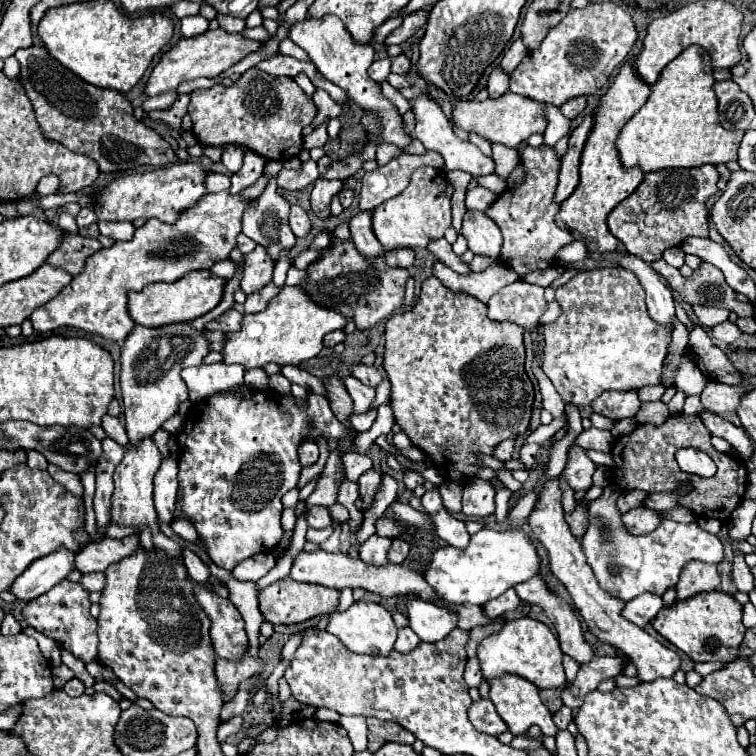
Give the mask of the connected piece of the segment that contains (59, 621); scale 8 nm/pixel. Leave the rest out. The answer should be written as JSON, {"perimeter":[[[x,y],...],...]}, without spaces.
{"perimeter":[[[62,581],[48,593],[36,597],[24,607],[24,619],[28,625],[32,625],[36,631],[52,637],[58,645],[70,649],[78,659],[84,663],[98,661],[98,635],[96,635],[96,619],[90,615],[90,601],[88,591],[82,589],[80,583]]]}

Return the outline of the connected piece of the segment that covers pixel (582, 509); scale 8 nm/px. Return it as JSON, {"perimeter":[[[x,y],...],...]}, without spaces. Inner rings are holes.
{"perimeter":[[[586,499],[582,501],[576,501],[576,507],[572,513],[566,513],[564,519],[570,527],[570,533],[576,537],[576,539],[582,539],[582,535],[586,533],[586,527],[588,527],[588,503]]]}

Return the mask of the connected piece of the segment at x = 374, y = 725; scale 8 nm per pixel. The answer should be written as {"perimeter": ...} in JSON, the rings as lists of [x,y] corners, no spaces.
{"perimeter":[[[368,719],[368,751],[378,751],[384,743],[404,743],[412,745],[414,735],[400,727],[398,723],[380,723],[378,719]]]}

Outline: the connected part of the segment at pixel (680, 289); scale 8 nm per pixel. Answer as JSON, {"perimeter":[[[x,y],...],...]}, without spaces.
{"perimeter":[[[658,259],[654,263],[650,263],[650,267],[668,281],[668,287],[672,287],[678,295],[680,295],[680,301],[688,303],[688,305],[714,305],[714,307],[724,307],[724,309],[730,309],[734,311],[738,317],[752,317],[754,315],[754,307],[750,303],[740,303],[736,301],[736,291],[724,281],[724,275],[720,269],[716,269],[714,265],[702,261],[702,265],[690,275],[690,277],[682,277],[678,269],[670,267],[664,259]]]}

